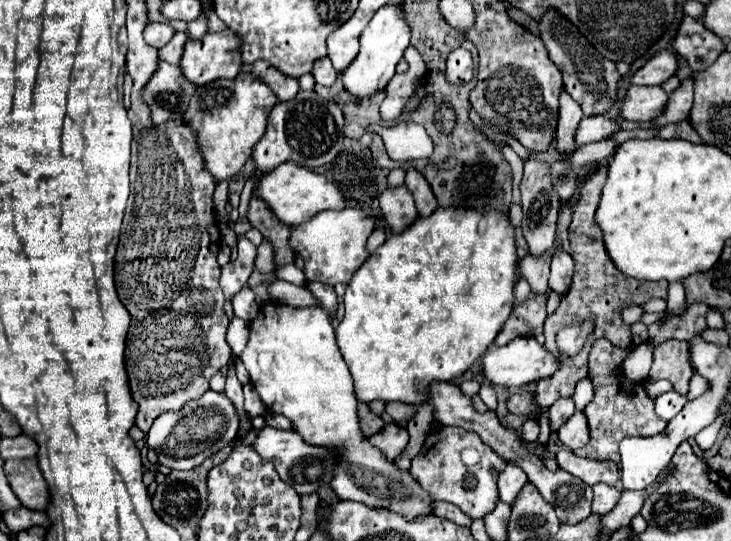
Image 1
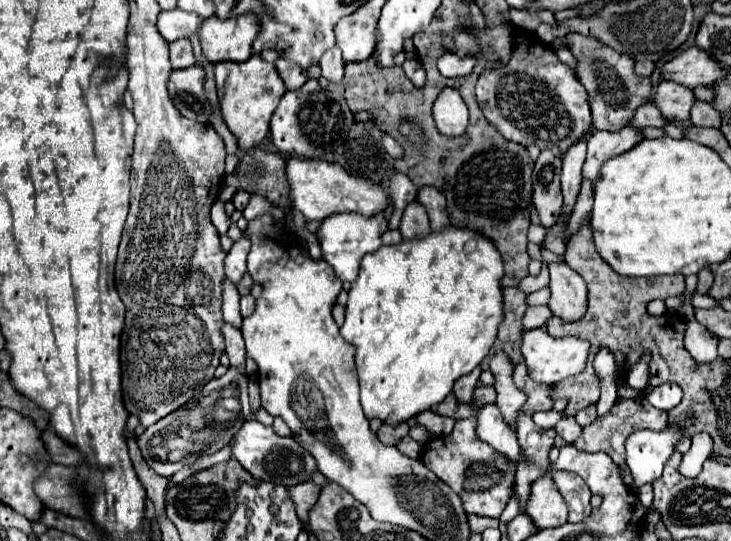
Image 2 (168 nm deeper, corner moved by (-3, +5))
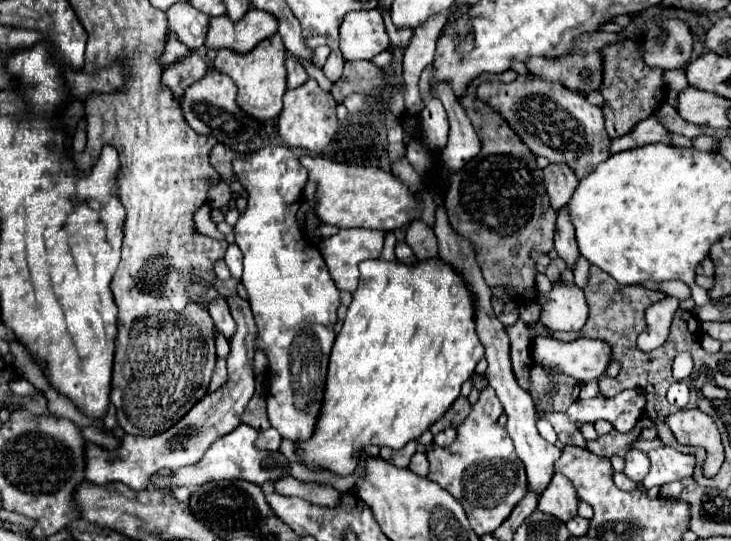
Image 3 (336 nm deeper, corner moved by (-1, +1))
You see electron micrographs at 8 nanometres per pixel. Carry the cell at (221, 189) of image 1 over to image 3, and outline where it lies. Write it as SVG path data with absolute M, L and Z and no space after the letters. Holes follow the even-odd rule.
M210 67L202 79L198 79L196 83L192 83L190 87L184 89L184 95L180 99L180 109L182 109L186 123L196 133L212 135L226 147L230 147L234 151L244 151L246 143L262 129L262 125L258 125L252 117L244 115L236 107L234 95L236 95L236 85L232 83L232 79L228 79L228 75L218 73L214 67Z

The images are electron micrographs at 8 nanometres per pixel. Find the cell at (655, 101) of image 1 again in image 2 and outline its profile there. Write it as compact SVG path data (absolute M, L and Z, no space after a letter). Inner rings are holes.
M662 81L656 87L654 103L660 107L670 123L678 123L690 121L690 109L696 103L696 97L690 87L682 87L674 81Z

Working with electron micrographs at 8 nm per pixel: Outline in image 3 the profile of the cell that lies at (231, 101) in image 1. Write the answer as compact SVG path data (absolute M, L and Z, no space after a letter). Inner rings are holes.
M274 33L272 37L258 43L246 55L234 53L230 49L220 49L216 59L214 59L214 69L220 71L220 73L228 73L232 77L232 81L236 83L236 87L238 87L238 93L236 93L238 107L246 115L256 119L258 123L266 123L266 121L278 117L278 113L282 111L282 95L286 93L284 61L286 61L286 47L284 47L280 35Z

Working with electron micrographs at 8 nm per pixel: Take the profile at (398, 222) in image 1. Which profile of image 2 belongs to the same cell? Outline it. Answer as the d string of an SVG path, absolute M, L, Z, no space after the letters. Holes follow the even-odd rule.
M418 201L410 203L404 209L402 223L400 223L400 233L402 233L404 239L418 239L418 237L426 237L430 233L428 215Z

